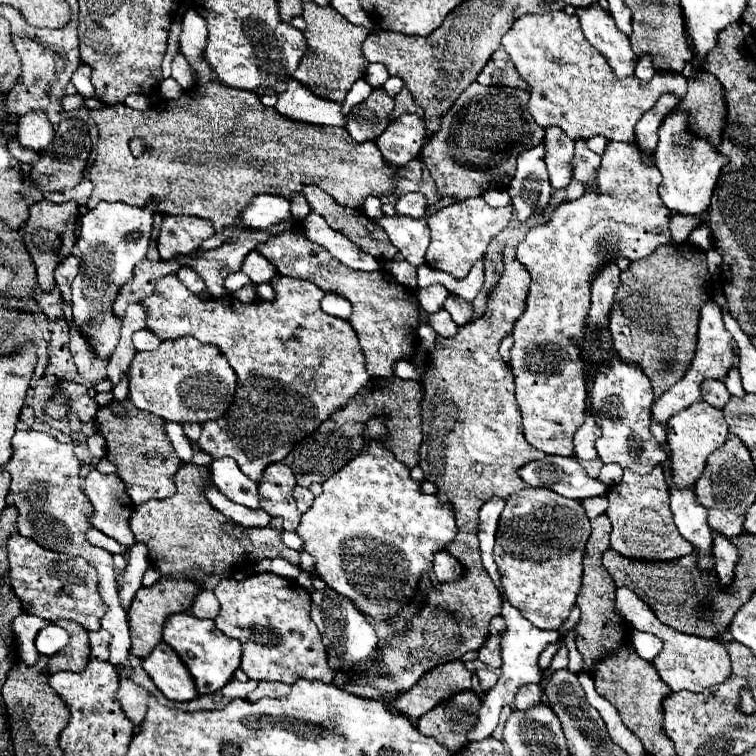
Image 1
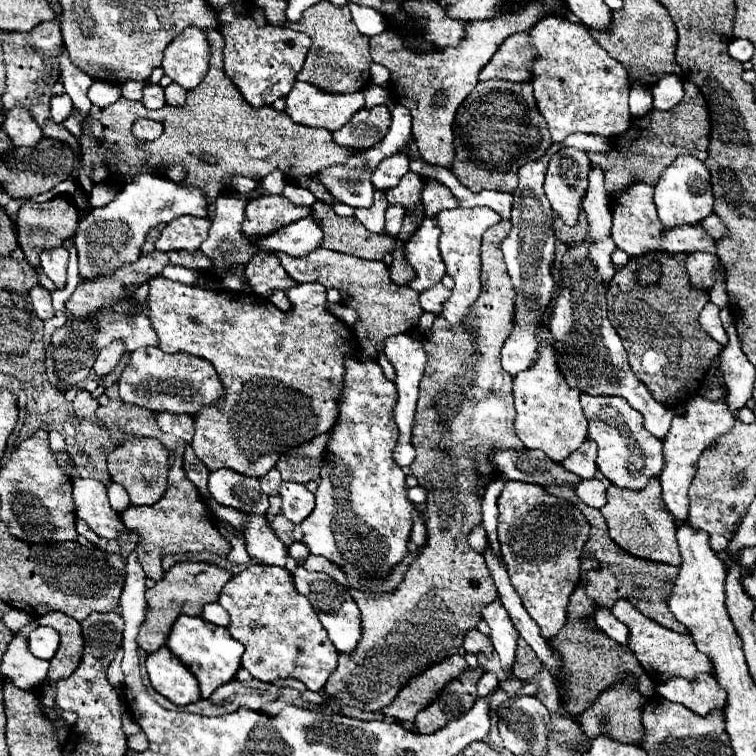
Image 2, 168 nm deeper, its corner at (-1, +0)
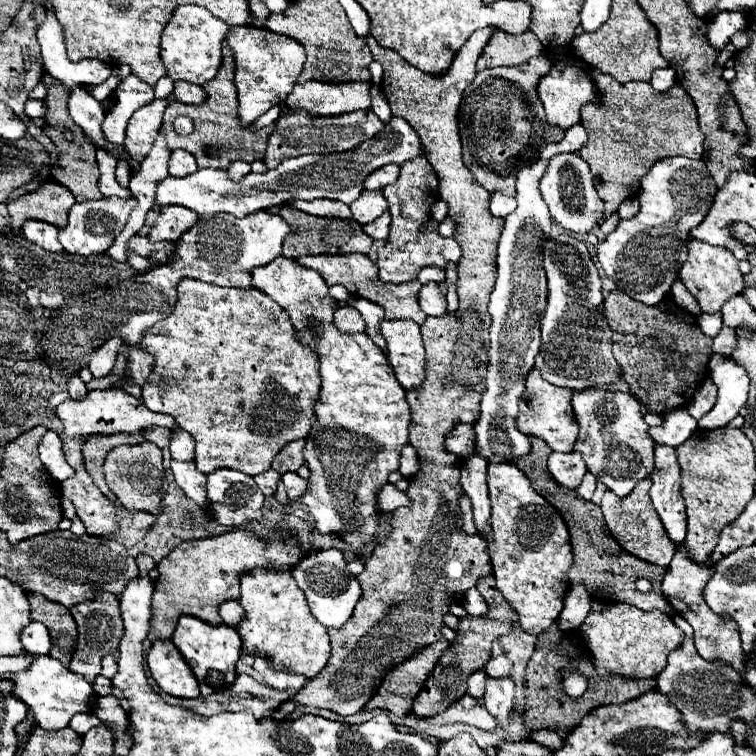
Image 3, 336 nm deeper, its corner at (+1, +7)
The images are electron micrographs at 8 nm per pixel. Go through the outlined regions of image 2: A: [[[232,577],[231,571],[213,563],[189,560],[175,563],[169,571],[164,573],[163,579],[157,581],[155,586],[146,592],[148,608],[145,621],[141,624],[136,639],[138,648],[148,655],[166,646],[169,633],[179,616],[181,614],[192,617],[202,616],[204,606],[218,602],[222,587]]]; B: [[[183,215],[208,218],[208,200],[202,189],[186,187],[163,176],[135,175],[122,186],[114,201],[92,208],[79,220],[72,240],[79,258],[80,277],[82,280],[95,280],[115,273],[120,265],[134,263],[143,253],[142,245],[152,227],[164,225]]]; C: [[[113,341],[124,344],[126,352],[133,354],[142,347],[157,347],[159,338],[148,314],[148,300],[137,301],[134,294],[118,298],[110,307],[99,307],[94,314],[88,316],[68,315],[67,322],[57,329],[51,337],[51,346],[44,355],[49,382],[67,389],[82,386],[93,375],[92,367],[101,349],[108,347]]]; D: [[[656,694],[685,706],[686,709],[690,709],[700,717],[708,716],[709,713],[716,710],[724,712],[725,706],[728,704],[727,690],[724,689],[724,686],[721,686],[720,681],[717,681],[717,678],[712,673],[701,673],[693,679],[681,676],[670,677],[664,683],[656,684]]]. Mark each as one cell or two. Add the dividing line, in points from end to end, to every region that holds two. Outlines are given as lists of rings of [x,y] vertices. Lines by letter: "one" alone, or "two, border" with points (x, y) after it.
A: one
B: one
C: one
D: one

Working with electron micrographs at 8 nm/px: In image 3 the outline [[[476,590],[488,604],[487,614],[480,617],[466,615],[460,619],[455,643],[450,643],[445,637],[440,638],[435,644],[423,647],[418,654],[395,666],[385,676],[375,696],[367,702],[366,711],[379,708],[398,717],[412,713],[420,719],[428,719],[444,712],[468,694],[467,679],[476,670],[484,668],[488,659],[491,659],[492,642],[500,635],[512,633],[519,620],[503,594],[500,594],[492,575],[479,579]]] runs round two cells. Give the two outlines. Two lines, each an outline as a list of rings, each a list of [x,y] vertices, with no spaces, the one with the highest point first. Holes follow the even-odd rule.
[[[492,575],[479,579],[476,590],[488,604],[487,614],[480,617],[466,615],[465,618],[460,619],[459,629],[456,631],[456,642],[450,643],[448,650],[439,659],[439,665],[432,670],[427,682],[423,685],[423,689],[415,698],[412,714],[420,719],[428,719],[444,712],[449,706],[468,694],[467,679],[476,670],[484,668],[488,659],[491,659],[492,642],[500,635],[512,633],[514,626],[517,626],[519,617],[508,605],[503,594],[500,594]]]
[[[445,637],[440,638],[435,644],[423,647],[423,650],[420,650],[418,654],[405,660],[405,662],[399,664],[399,666],[395,666],[395,669],[391,670],[391,672],[385,676],[375,696],[371,698],[370,702],[367,702],[365,710],[379,708],[382,709],[382,711],[395,714],[395,716],[398,717],[407,716],[407,714],[412,713],[415,698],[417,698],[419,692],[423,689],[423,685],[427,682],[427,678],[429,678],[432,670],[434,670],[435,666],[439,665],[439,659],[442,658],[449,646],[449,640],[446,640]]]

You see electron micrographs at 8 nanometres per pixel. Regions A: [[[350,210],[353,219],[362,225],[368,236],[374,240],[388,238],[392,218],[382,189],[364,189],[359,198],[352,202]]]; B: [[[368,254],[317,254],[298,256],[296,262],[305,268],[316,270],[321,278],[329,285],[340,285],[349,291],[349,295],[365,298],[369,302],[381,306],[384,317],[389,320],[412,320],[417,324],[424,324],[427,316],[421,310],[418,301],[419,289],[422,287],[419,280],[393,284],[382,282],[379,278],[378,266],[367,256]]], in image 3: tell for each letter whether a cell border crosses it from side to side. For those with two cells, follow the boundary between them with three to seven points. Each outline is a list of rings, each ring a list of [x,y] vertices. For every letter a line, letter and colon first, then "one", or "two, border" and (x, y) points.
A: two, border (387, 211), (383, 211), (372, 221), (362, 225)
B: one

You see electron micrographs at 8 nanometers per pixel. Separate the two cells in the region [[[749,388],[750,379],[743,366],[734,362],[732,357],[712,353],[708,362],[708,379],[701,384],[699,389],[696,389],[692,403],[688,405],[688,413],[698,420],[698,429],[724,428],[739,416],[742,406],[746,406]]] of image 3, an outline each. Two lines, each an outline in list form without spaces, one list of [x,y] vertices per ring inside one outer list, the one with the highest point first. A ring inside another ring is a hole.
[[[712,353],[708,362],[708,379],[718,388],[715,406],[698,420],[698,429],[716,430],[728,426],[739,410],[746,406],[750,379],[743,366],[732,357]]]
[[[706,379],[699,389],[696,389],[692,403],[688,405],[688,413],[695,420],[708,414],[717,401],[718,388],[712,380]]]

